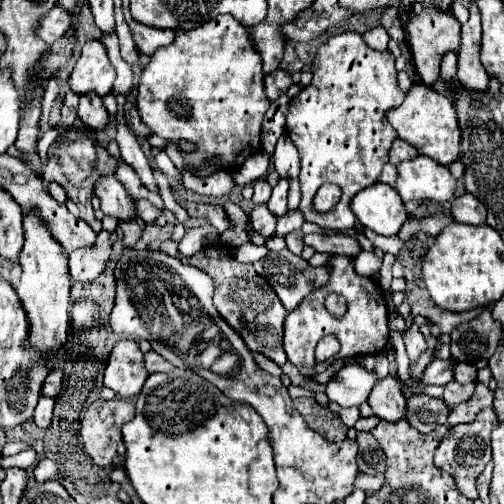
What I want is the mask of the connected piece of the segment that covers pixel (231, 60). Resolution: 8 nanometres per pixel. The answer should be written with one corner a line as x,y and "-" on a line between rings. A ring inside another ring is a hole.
221,14
209,20
209,24
203,24
201,28
193,28
185,34
179,34
169,46
159,48
151,56
149,64
143,68
143,74
139,78
137,110
141,122
151,132
165,138
167,144
175,146
181,152
185,166
197,172
205,166
205,162
219,160
217,166
221,170
233,172
239,170
249,156
261,150
261,122
271,106
269,98
265,96
263,76
265,74
261,68
261,56
253,48
247,30
237,24
233,16
-
181,142
191,142
195,150
183,152

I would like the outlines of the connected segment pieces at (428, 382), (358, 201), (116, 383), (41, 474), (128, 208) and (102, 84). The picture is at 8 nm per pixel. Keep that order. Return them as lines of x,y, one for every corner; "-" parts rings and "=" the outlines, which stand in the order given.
449,358
449,360
433,360
425,368
425,372
421,374
419,384
425,388
425,386
435,386
435,384
447,384
447,382
451,382
453,380
453,372
451,372
453,364
455,364
453,358
=
383,182
357,192
351,200
351,210
365,228
371,228
381,236
395,236
409,220
397,190
=
121,340
109,354
103,382
111,388
119,398
133,398
141,392
149,372
145,368
143,352
137,342
=
43,458
37,466
35,466
35,478
39,480
39,482
45,482
45,480
51,480
53,476
55,476
55,472
57,472
57,464
55,462
51,462
51,460
47,460
47,458
=
115,174
97,178
95,196
99,198
101,210
107,216
117,218
119,222
129,222
137,216
133,196
125,190
125,186
119,182
119,178
=
87,40
83,52
69,76
69,86
75,94
95,92
105,96
115,82
115,68
107,58
107,48
101,40

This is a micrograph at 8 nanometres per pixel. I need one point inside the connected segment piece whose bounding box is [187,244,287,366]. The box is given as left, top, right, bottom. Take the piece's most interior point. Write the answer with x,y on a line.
253,310

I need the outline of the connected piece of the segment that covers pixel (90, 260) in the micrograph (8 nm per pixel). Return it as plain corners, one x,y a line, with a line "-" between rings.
103,230
97,234
93,248
73,250
69,256
69,274
75,282
93,282
103,270
111,254
111,236

